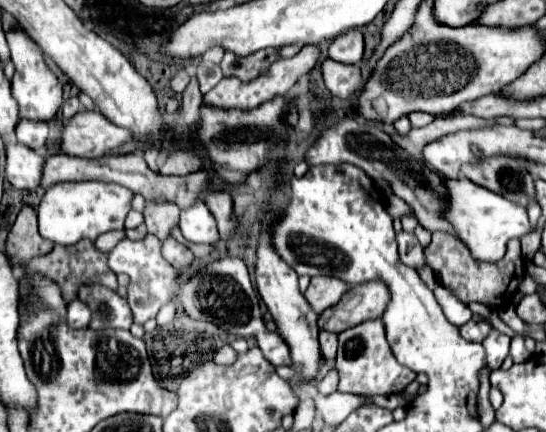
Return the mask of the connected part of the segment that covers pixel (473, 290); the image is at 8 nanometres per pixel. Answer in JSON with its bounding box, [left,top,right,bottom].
[425,231,525,309]

